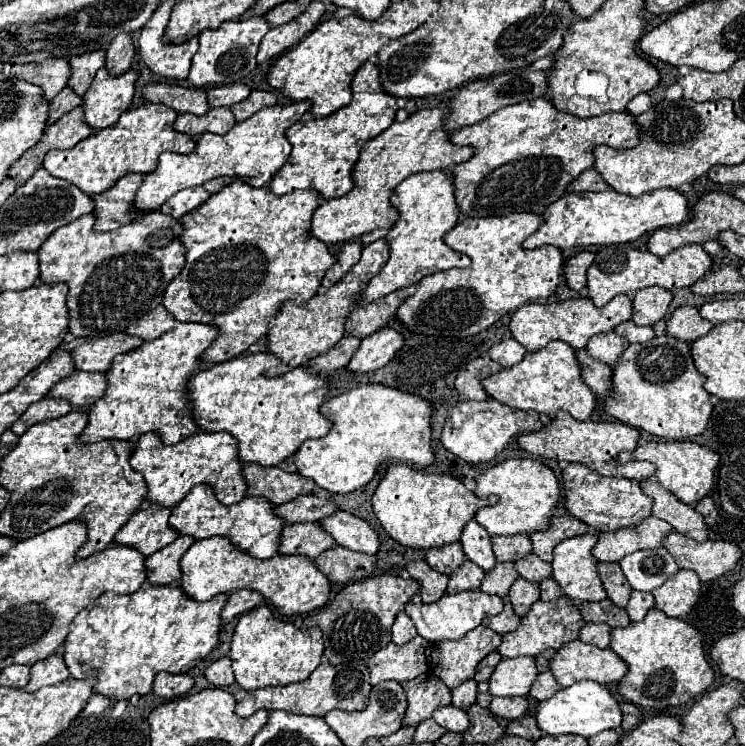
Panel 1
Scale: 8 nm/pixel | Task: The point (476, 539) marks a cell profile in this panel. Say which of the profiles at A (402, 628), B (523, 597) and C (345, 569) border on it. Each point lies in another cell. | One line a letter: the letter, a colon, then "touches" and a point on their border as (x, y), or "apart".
A: apart
B: apart
C: apart

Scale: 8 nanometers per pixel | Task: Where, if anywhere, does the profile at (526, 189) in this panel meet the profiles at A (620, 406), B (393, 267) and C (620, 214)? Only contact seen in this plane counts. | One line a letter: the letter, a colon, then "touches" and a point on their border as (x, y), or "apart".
A: apart
B: touches (455, 193)
C: touches (554, 202)

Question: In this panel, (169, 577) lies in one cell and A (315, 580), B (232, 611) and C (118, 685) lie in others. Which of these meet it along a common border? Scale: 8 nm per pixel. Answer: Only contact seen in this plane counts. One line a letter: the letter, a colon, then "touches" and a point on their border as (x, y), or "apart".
A: touches (181, 559)
B: apart
C: touches (163, 584)

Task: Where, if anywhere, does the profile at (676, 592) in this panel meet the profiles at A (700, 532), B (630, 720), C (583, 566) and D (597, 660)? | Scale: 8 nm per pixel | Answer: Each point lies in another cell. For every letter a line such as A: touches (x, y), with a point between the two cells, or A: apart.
A: apart
B: apart
C: apart
D: apart

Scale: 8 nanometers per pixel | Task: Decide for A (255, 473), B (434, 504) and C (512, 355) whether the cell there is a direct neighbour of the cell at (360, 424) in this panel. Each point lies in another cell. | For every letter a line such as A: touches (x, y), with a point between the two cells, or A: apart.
A: touches (307, 478)
B: touches (405, 464)
C: apart

